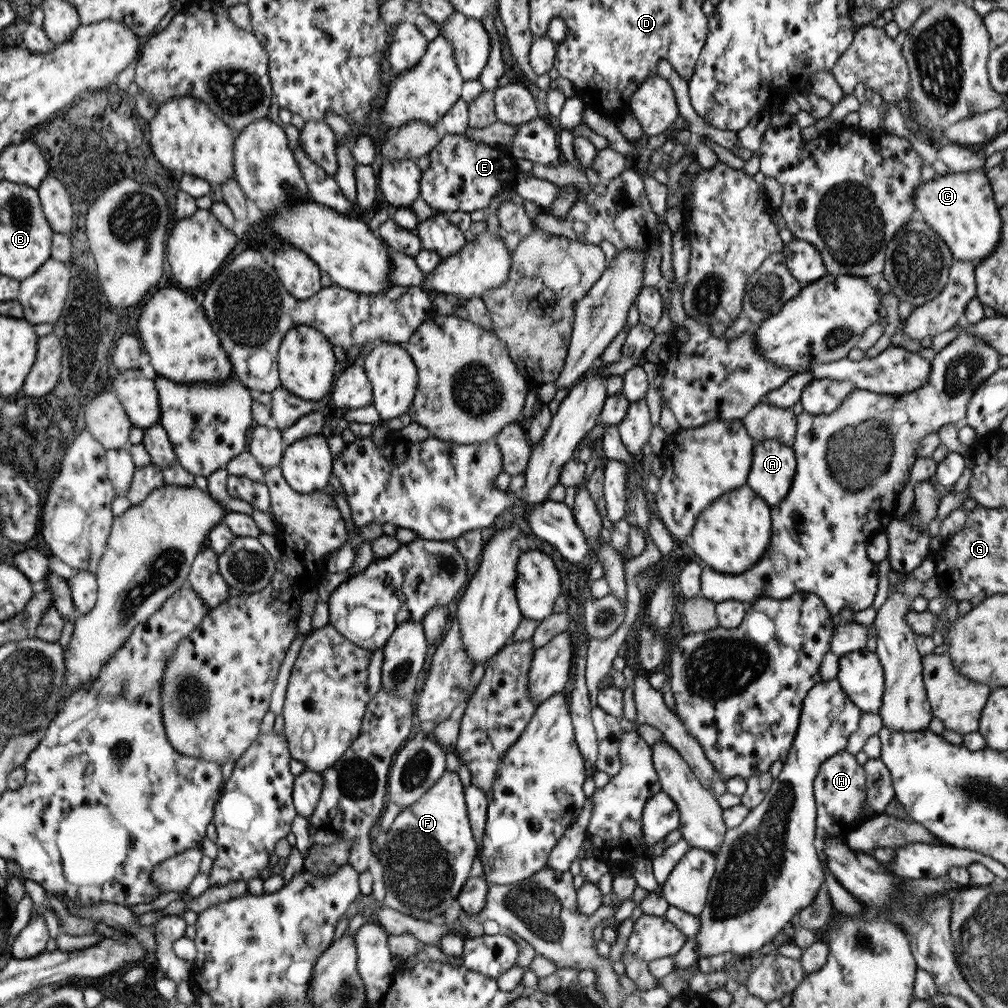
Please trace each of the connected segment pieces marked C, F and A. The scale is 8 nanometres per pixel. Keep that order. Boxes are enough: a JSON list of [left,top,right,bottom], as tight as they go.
[[913,151,1003,266],[378,772,477,921],[746,439,795,507]]

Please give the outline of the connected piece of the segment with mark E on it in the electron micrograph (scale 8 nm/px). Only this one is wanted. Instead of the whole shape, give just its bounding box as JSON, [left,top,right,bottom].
[418,133,517,215]

